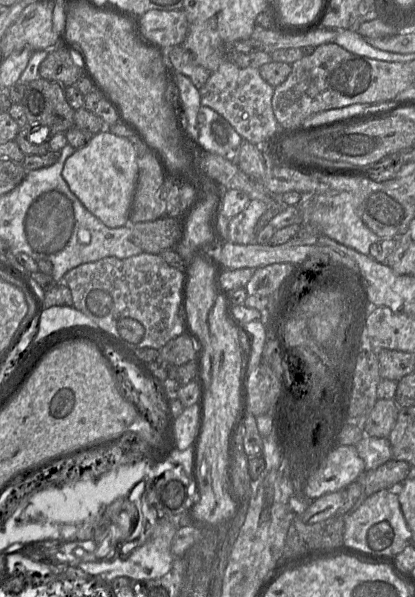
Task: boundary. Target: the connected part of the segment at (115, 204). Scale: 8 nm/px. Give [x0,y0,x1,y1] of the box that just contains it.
[62,130,138,228]

